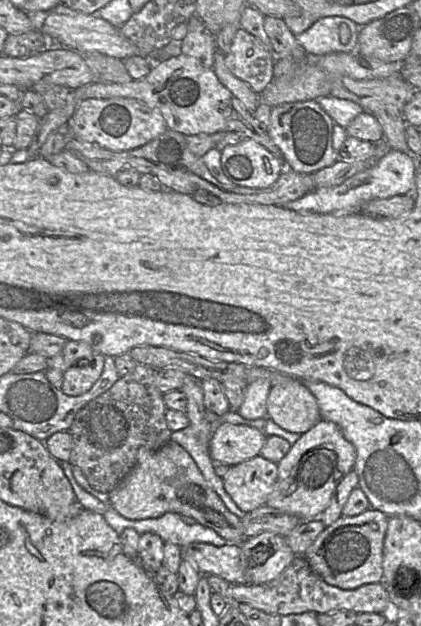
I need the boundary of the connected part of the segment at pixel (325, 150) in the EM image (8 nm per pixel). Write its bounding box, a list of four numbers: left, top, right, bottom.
[267,100,338,174]

